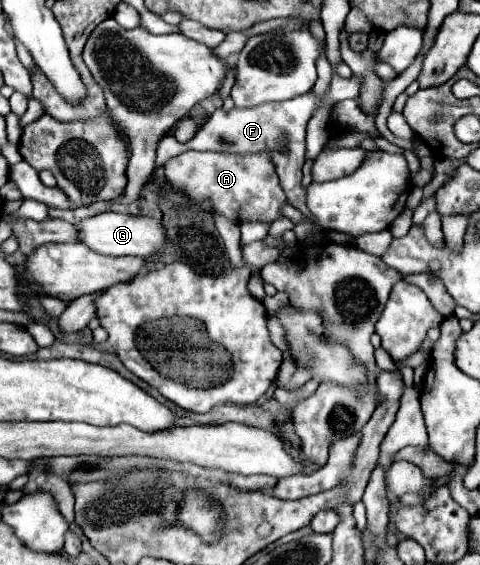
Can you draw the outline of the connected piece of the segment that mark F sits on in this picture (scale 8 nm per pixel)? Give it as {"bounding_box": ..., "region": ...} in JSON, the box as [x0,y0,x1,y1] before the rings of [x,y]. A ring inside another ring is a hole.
{"bounding_box":[157,92,321,222],"region":[[[307,92],[301,100],[291,98],[279,104],[261,104],[255,108],[233,108],[231,112],[225,112],[223,108],[215,110],[213,116],[205,126],[199,128],[193,140],[189,142],[177,142],[175,136],[167,134],[157,148],[157,168],[165,164],[171,156],[177,156],[185,150],[199,150],[199,152],[223,152],[223,154],[255,154],[255,152],[269,152],[271,160],[277,168],[281,188],[287,194],[289,204],[293,204],[297,210],[301,210],[307,218],[314,222],[311,212],[305,206],[305,190],[301,188],[301,168],[305,162],[305,126],[309,118],[317,112],[321,106],[315,92]]]}

